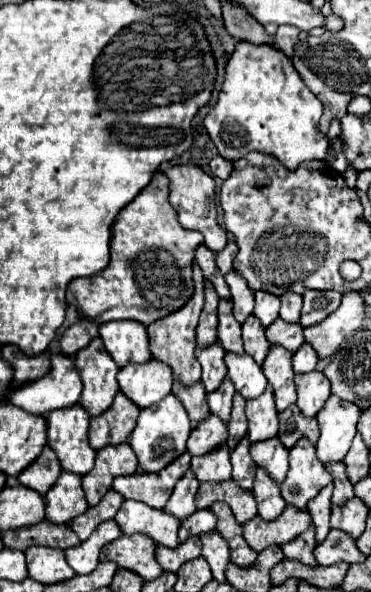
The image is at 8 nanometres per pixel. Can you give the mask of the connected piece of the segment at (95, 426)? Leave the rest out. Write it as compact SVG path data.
M119 391L107 411L103 411L97 417L91 417L89 427L91 447L101 449L105 445L119 445L127 441L131 431L135 429L139 411L141 409L129 397L123 397L123 393Z

